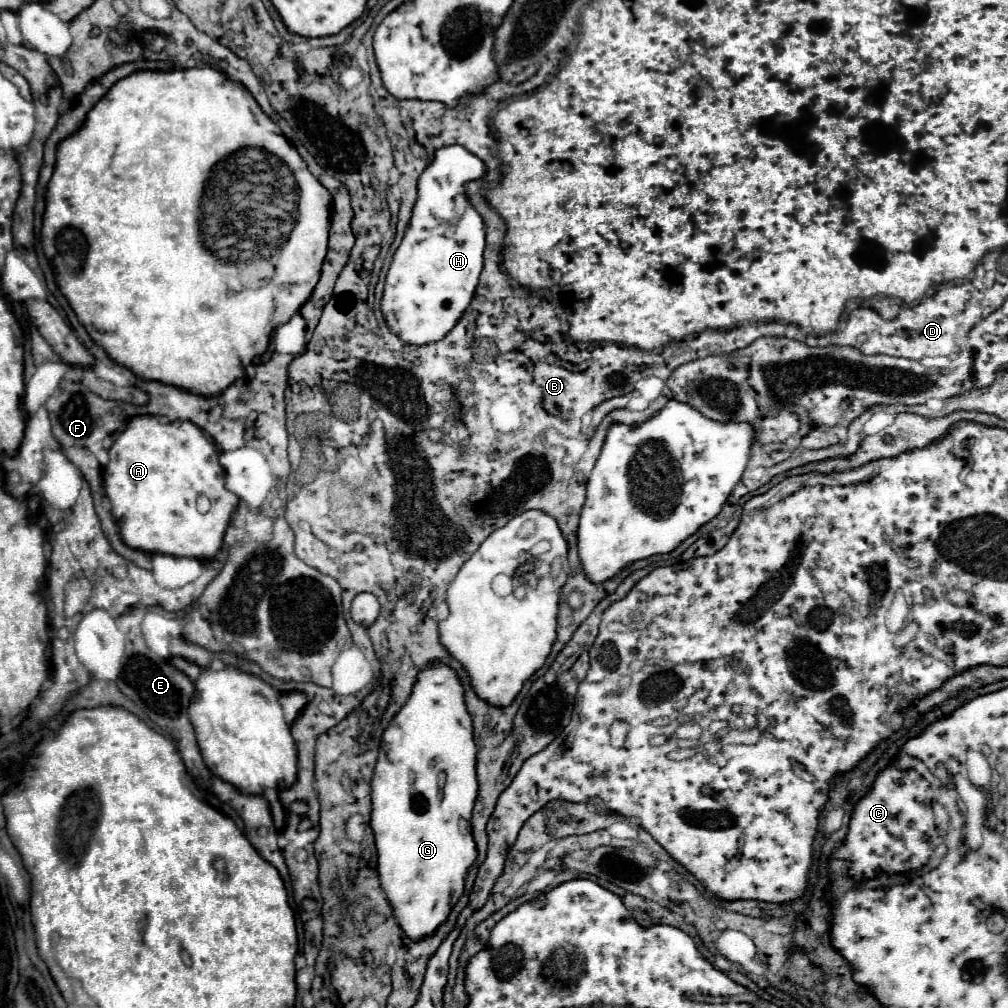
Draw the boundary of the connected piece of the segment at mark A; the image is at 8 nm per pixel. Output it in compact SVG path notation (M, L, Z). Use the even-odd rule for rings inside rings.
M136 416L132 420L128 420L128 426L116 434L116 440L110 448L110 462L108 466L104 468L104 484L106 484L106 496L112 504L112 514L116 516L118 524L120 524L120 536L122 540L134 548L134 550L140 550L140 552L146 552L146 554L168 554L168 556L176 556L176 558L194 558L194 560L210 560L216 556L216 552L222 548L222 540L224 540L224 534L226 534L226 528L230 524L230 518L234 514L234 510L238 508L238 496L232 494L226 486L224 486L224 468L220 466L218 462L218 450L214 448L214 444L204 436L204 432L194 426L192 422L182 422L178 426L174 424L158 424L158 420L154 416ZM204 494L210 498L212 502L212 508L208 514L200 514L196 510L196 500L198 496Z

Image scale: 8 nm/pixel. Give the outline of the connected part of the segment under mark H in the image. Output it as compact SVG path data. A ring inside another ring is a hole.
M448 146L436 150L434 162L422 172L418 180L416 208L412 212L412 220L404 234L404 240L392 258L381 300L381 311L389 329L406 344L426 346L448 336L474 298L478 276L482 272L486 232L480 214L472 208L464 194L464 184L482 178L484 170L484 162L462 146Z

